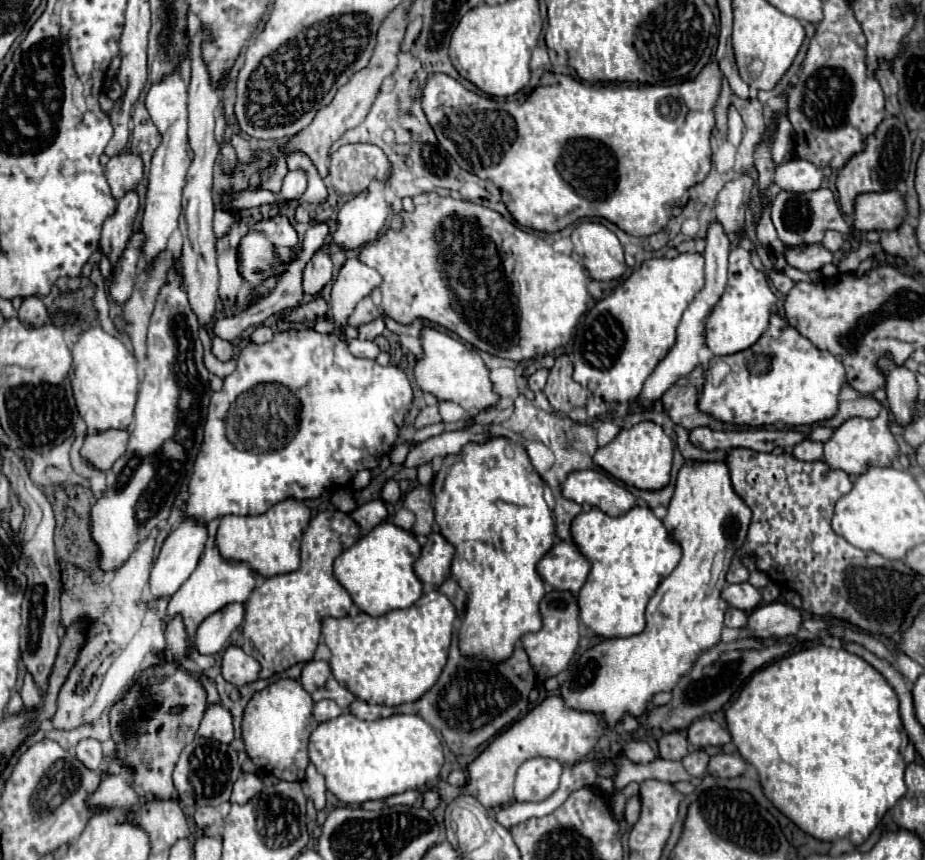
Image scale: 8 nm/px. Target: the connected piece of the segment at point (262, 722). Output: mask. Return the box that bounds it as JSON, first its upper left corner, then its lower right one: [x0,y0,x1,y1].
[241,679,313,781]

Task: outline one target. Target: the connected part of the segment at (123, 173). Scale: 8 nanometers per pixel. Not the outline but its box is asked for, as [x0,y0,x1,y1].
[105,153,143,199]

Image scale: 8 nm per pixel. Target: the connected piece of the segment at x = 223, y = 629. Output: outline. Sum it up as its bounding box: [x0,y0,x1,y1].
[195,603,245,655]

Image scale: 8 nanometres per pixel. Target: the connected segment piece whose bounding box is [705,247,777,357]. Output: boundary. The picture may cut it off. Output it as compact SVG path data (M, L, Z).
M737 247L729 253L729 283L725 293L721 295L719 303L711 309L705 317L705 345L711 349L713 355L733 355L739 351L749 349L767 329L769 315L775 309L777 297L769 287L767 277L751 265L749 251Z

